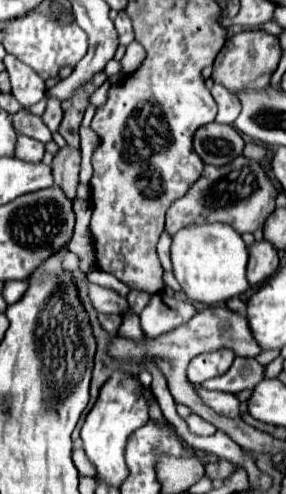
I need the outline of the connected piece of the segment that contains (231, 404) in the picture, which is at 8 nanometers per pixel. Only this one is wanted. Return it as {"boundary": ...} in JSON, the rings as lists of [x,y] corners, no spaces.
{"boundary":[[[196,386],[196,394],[200,396],[200,400],[210,406],[214,412],[228,416],[228,418],[236,418],[240,416],[240,402],[234,394],[228,392],[212,392],[212,390],[204,390],[202,386]]]}

